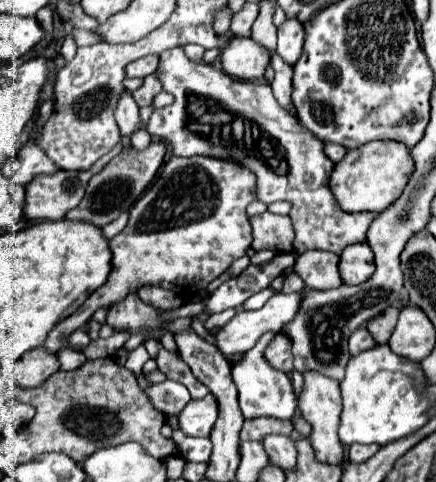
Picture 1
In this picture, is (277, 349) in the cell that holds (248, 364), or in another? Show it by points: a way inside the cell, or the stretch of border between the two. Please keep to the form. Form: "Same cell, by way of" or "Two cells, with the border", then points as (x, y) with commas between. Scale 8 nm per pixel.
Two cells, with the border (276, 333), (274, 339), (268, 344), (264, 356), (268, 364), (272, 365), (272, 368), (289, 375)

